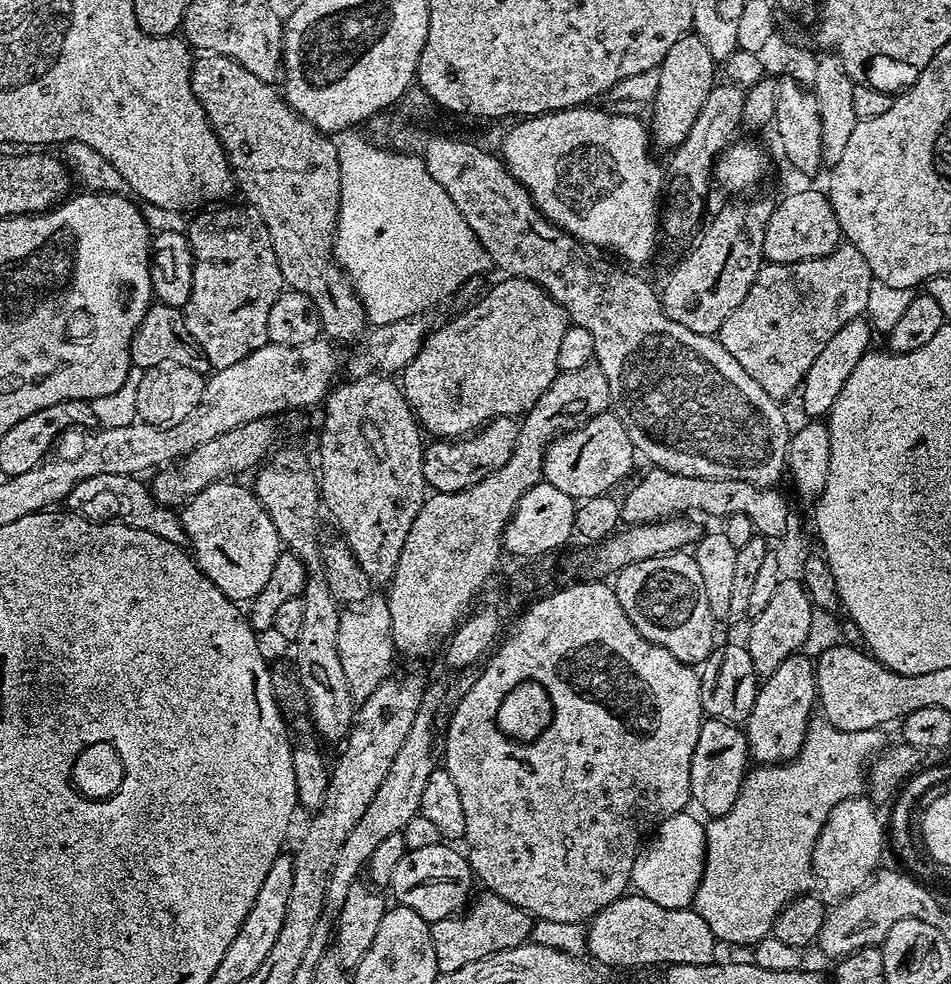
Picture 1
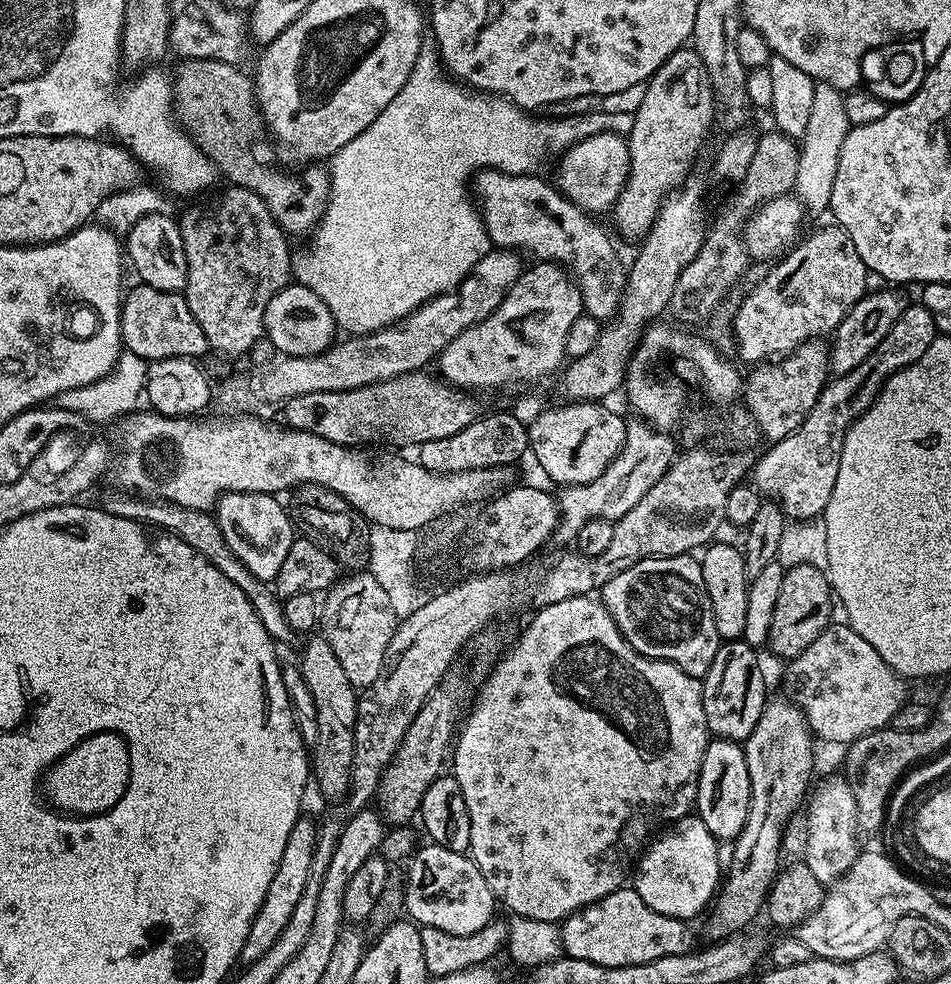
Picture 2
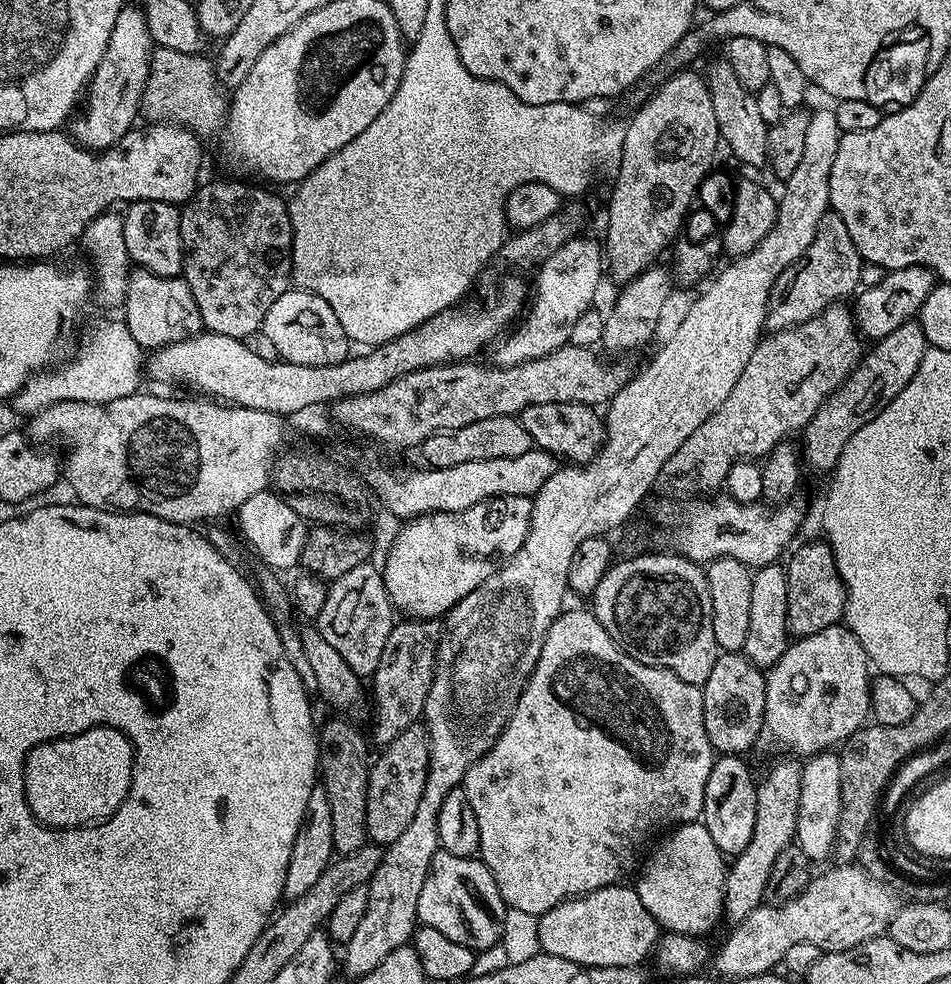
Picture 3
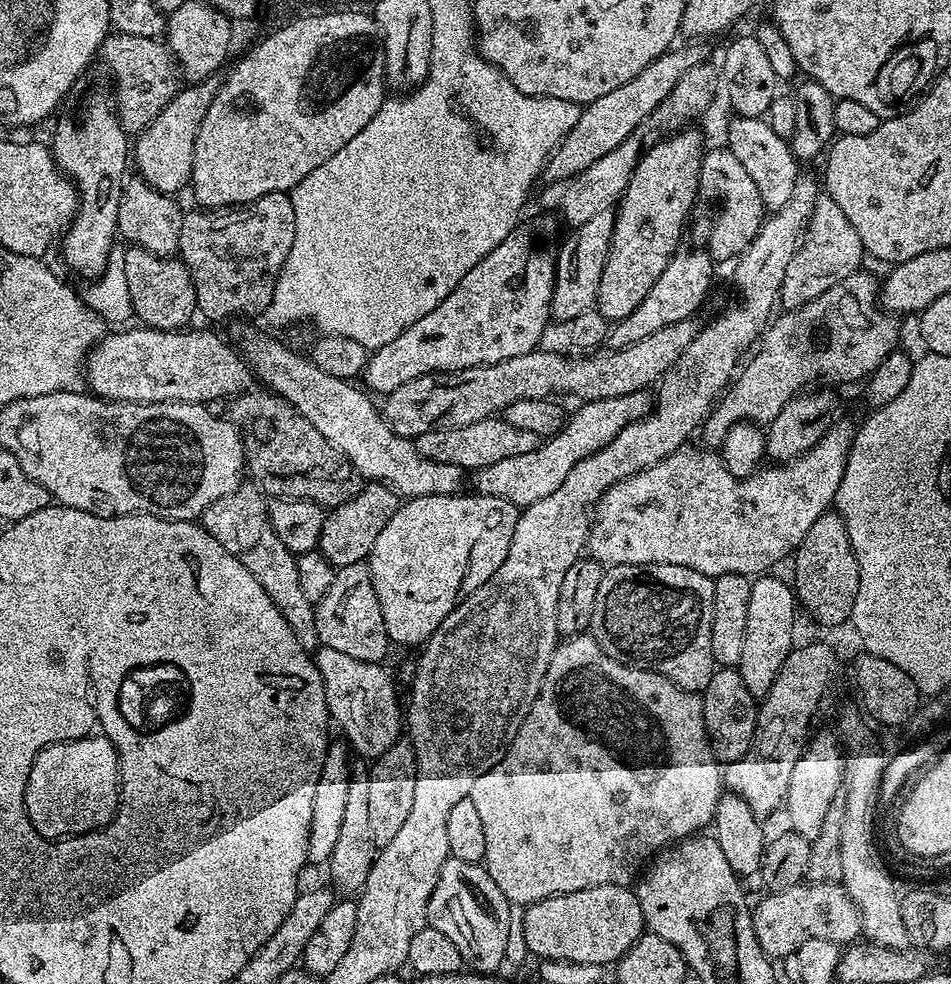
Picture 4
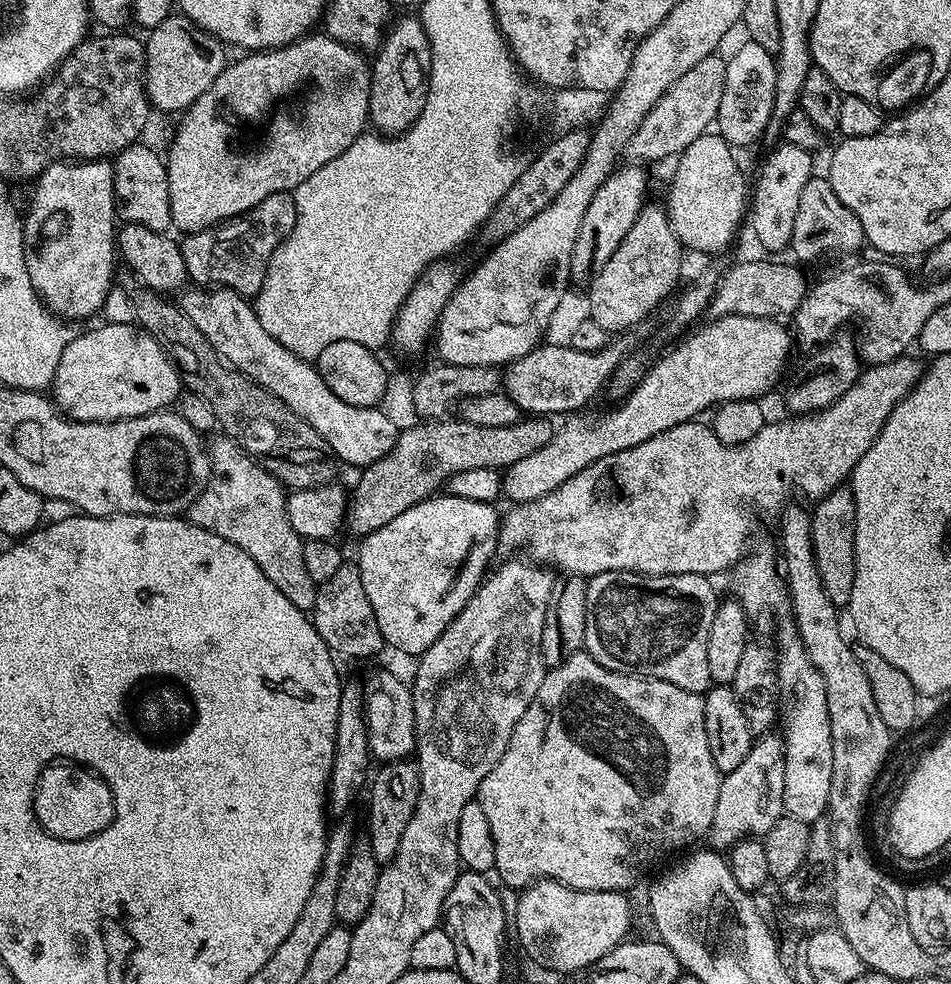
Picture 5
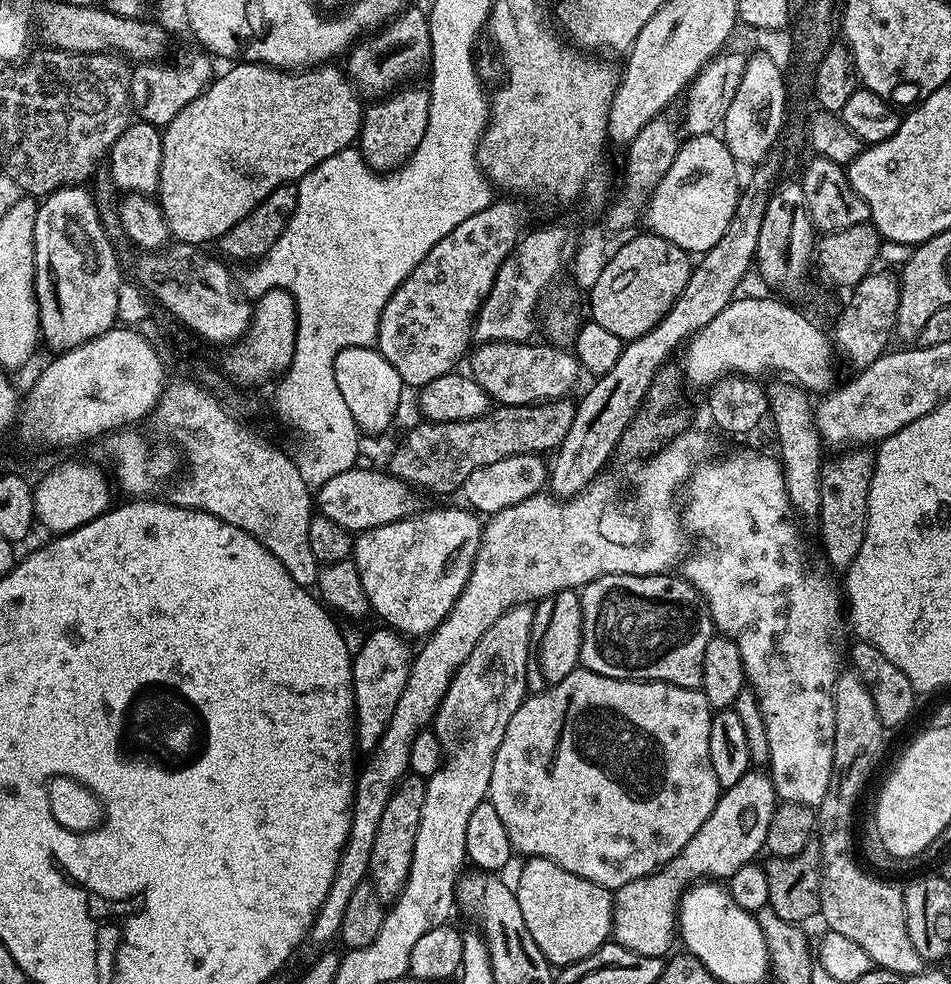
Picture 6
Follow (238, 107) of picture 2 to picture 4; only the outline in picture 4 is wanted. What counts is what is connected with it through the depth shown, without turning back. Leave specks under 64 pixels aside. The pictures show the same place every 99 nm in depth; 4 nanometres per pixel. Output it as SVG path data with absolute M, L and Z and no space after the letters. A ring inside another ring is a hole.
M113 31L100 43L98 60L108 67L109 74L116 79L116 117L129 134L139 134L146 126L150 126L166 102L176 97L182 84L182 73L176 57L160 38L138 38L134 34Z

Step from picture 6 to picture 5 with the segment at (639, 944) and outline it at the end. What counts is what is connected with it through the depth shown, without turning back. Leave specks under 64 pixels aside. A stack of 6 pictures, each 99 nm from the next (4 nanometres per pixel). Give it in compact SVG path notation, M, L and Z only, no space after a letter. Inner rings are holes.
M765 734L753 743L745 760L721 779L710 833L711 847L728 850L741 840L763 838L782 815L785 815L784 742L779 735Z

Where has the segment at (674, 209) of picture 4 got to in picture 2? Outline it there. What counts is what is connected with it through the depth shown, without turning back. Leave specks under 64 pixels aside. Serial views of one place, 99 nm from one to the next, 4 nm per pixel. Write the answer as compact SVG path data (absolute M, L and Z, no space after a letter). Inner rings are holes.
M691 46L670 54L670 58L666 58L666 62L662 62L660 69L647 81L643 92L640 105L634 108L634 126L626 137L630 154L628 181L614 205L617 230L624 236L637 238L647 236L666 197L693 171L692 163L712 124L714 128L717 105L712 99L706 66L702 66L702 58L698 58Z

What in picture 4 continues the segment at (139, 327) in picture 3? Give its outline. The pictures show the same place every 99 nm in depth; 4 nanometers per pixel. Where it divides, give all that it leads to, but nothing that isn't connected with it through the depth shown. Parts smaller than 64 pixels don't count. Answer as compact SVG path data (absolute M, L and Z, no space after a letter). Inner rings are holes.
M135 246L124 248L124 273L130 289L132 315L145 328L160 328L163 332L183 329L197 315L194 282L190 270L178 258L155 256L150 250Z

